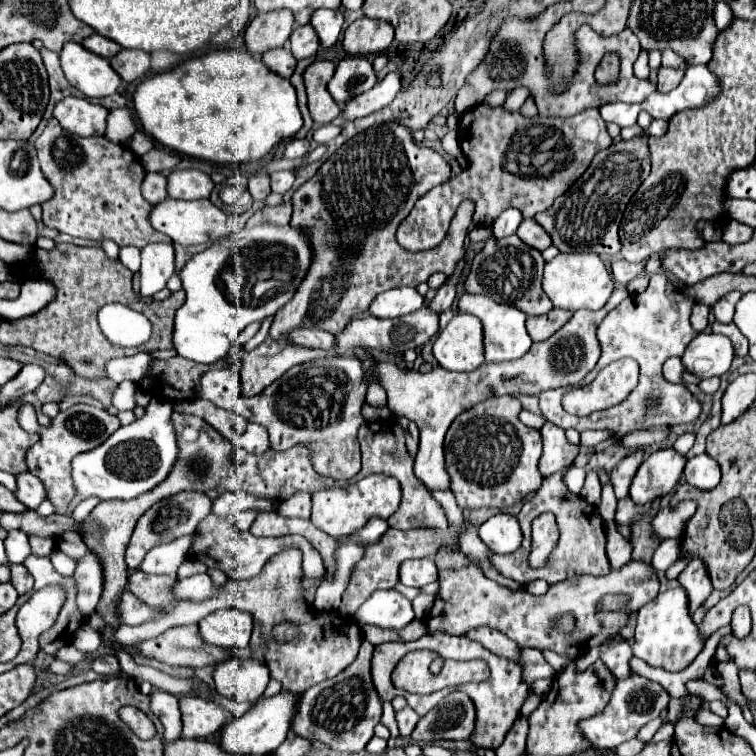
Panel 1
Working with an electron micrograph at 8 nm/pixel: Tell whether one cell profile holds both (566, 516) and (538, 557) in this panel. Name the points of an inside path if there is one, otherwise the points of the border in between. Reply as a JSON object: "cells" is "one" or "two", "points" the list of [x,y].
{"cells":"two","points":[[531,566],[533,568],[543,567],[559,539],[559,528],[554,514],[544,513],[532,522]]}

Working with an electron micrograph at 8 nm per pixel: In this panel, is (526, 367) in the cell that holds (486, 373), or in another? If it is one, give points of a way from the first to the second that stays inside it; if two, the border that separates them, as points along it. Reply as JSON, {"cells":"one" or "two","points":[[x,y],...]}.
{"cells":"one","points":[[506,368]]}

